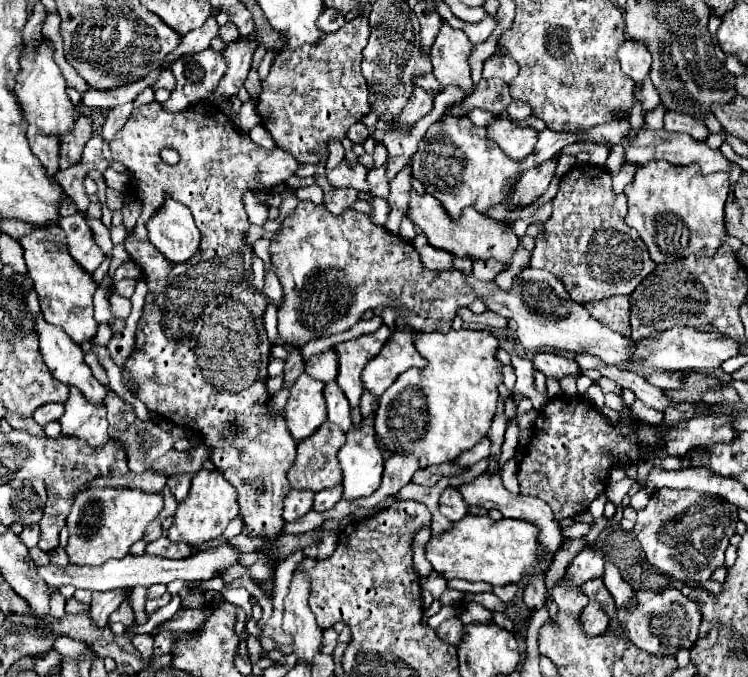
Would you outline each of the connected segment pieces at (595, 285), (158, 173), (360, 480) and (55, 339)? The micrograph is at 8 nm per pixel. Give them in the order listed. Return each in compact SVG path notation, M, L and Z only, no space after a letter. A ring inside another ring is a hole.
M582 164L582 166L574 166L570 168L564 176L560 176L560 184L558 184L558 194L554 196L552 200L552 216L544 222L544 230L536 236L536 242L534 242L534 250L532 250L532 260L530 260L530 266L532 268L542 268L542 270L548 270L552 272L554 276L560 276L560 280L564 280L564 286L568 288L568 294L572 296L572 300L584 304L584 302L592 302L592 300L602 300L602 298L608 298L608 296L616 296L616 294L630 294L652 270L654 270L654 262L650 260L648 256L648 250L646 250L646 244L640 240L640 236L636 234L636 230L632 230L626 222L624 222L624 216L626 216L626 204L624 204L624 194L616 196L612 192L611 184L606 184L604 175L608 175L608 182L611 180L610 175L606 172L602 166L596 166L596 164Z
M208 100L182 112L168 112L160 102L138 106L110 144L112 158L132 172L132 188L144 202L142 216L138 218L134 232L126 236L124 248L142 270L148 294L144 314L138 320L134 336L134 352L124 362L122 376L136 386L136 398L140 398L150 412L174 422L176 426L198 430L204 436L204 444L212 446L210 460L238 490L240 516L246 524L246 534L254 538L276 538L284 526L282 500L290 490L286 474L296 460L296 442L292 440L282 416L278 420L266 416L266 368L270 362L270 342L264 330L264 314L268 308L268 298L260 294L252 282L254 248L246 242L250 222L242 196L248 190L272 190L274 186L284 184L296 174L298 160L282 148L266 150L254 144L250 136L236 130L234 122L216 106L218 104ZM162 148L176 150L180 154L180 162L176 166L162 162ZM166 192L172 200L178 200L190 208L202 234L196 256L184 264L172 264L148 240L146 222L164 206Z
M364 418L364 424L360 428L350 428L346 432L346 442L338 452L338 460L340 460L340 468L344 472L344 500L356 500L356 498L364 498L370 496L372 492L376 492L376 488L380 486L380 476L384 470L384 458L382 458L382 450L380 444L376 440L376 432L374 432L374 418Z
M42 316L36 318L36 332L38 332L38 338L40 338L40 352L42 352L42 356L44 356L46 366L50 368L52 376L54 376L56 380L64 382L66 386L76 386L76 388L80 388L80 392L84 394L84 398L86 398L90 404L104 404L106 388L94 378L90 366L84 362L82 348L80 348L78 344L74 344L72 338L70 338L64 330L48 324Z

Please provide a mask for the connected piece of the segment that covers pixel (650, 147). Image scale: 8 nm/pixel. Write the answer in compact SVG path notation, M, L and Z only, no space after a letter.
M640 130L636 140L626 148L626 160L630 162L638 162L638 164L646 164L650 160L666 160L670 164L676 166L688 166L688 164L698 164L702 168L704 174L710 172L730 172L732 162L720 152L710 148L706 142L700 140L692 140L692 136L688 134L680 134L680 132L668 132L668 130Z

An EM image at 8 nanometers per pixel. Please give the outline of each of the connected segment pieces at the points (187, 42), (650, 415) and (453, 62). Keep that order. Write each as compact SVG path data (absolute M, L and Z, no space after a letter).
M208 18L208 22L204 22L202 28L196 28L192 32L188 32L188 36L182 38L180 46L168 56L168 60L164 62L164 66L168 66L172 60L180 58L182 54L192 54L192 52L200 52L204 48L210 46L210 42L218 36L218 30L220 30L220 24L216 22L216 18Z
M638 398L631 406L631 412L640 420L649 424L659 424L664 418L664 414L652 408L646 407Z
M442 22L440 32L432 44L430 60L434 66L434 76L442 86L458 84L470 92L470 68L468 54L472 50L472 42L464 30L452 28L448 22Z

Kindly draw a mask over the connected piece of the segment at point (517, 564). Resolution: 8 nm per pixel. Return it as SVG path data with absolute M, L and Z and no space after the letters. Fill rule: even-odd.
M464 516L464 520L454 522L452 530L430 538L426 544L426 558L434 566L436 572L440 572L444 578L462 578L468 582L488 582L492 586L506 586L506 584L518 584L524 576L530 576L540 564L542 558L538 554L540 542L538 542L538 528L524 520L492 520L490 516Z

